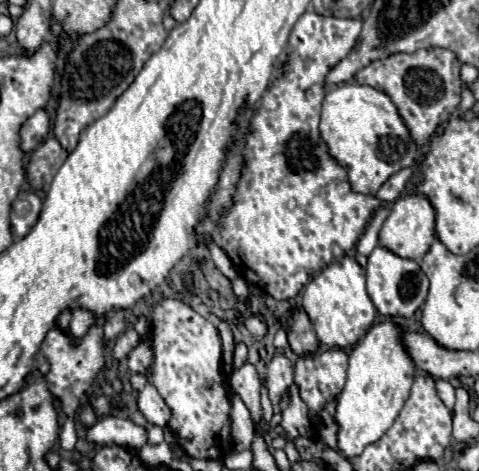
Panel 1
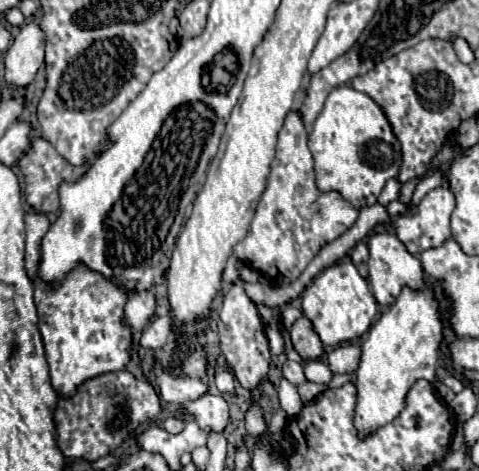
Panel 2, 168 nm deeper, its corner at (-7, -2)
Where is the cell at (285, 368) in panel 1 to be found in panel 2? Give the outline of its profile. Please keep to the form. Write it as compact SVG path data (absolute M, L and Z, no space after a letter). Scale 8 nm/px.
M287 360L283 364L283 378L289 380L293 386L299 386L305 382L305 374L303 374L303 366L299 362L291 362Z

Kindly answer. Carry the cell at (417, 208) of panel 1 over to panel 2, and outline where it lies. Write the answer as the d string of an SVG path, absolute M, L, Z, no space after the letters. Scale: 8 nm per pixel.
M447 186L431 190L417 206L417 212L403 214L393 220L395 236L407 250L419 256L423 250L437 248L451 238L449 216L455 208L455 198Z

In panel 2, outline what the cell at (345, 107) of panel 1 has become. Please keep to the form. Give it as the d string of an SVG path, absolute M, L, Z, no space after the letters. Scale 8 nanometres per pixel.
M339 86L327 96L309 134L309 148L315 158L319 190L337 190L355 208L377 202L385 182L399 174L403 156L383 108L371 96L351 86Z

